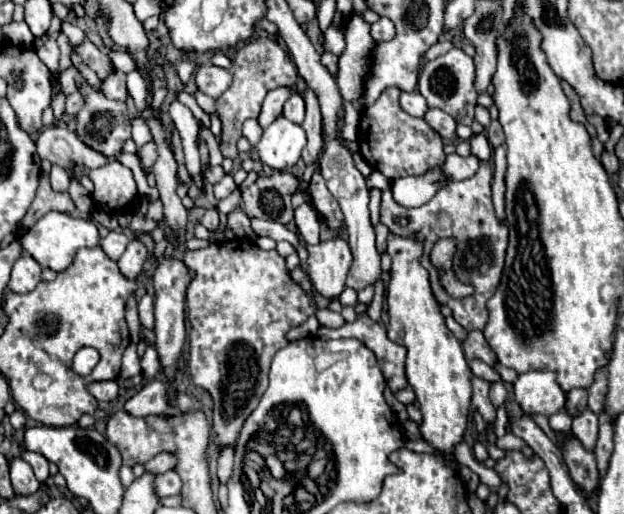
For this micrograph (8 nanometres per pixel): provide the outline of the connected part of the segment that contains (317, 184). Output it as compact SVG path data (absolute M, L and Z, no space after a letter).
M315 172L313 178L311 178L309 196L311 196L311 202L313 202L315 210L321 214L321 218L327 220L327 224L331 228L339 228L343 224L341 208L339 208L337 200L331 196L331 192L327 190L325 180L323 180L323 176L319 172Z

